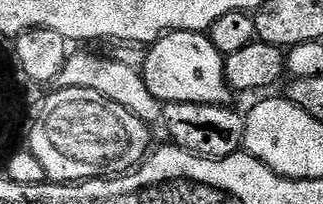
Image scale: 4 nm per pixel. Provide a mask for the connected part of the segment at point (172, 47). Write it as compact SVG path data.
M172 31L145 52L140 68L144 81L161 103L199 103L221 107L231 102L232 88L226 82L226 61L212 45L209 34Z

